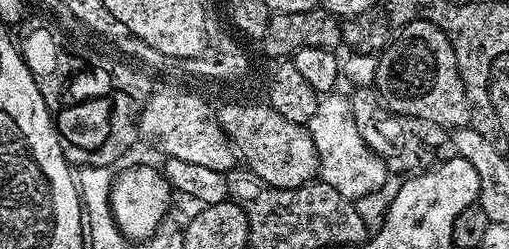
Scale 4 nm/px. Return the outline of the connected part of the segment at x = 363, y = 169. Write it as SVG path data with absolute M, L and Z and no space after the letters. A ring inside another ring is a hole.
M335 93L320 102L317 114L310 121L313 143L321 158L320 180L352 201L381 190L389 178L389 170L380 155L369 148L352 103Z

